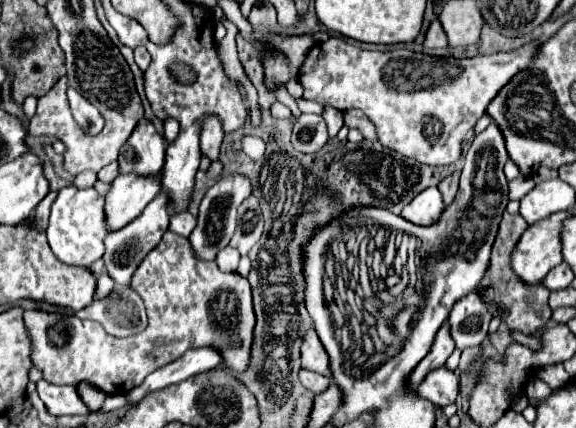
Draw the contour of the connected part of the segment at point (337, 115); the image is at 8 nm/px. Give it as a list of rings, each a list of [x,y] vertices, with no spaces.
[[[323,106],[323,120],[327,122],[327,128],[329,128],[329,136],[333,138],[333,136],[337,136],[337,132],[339,132],[339,128],[343,126],[343,114],[337,110],[337,108],[333,108],[333,106]]]

